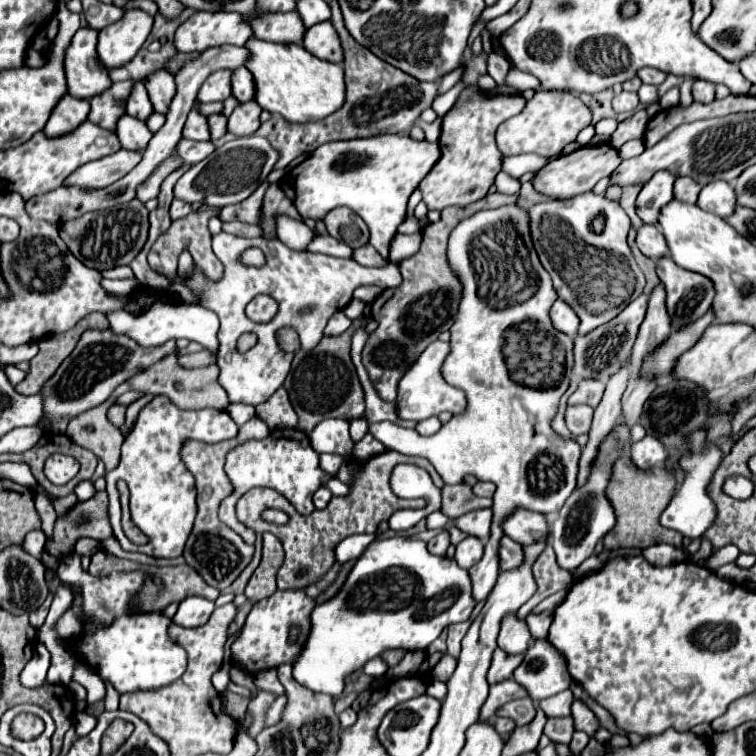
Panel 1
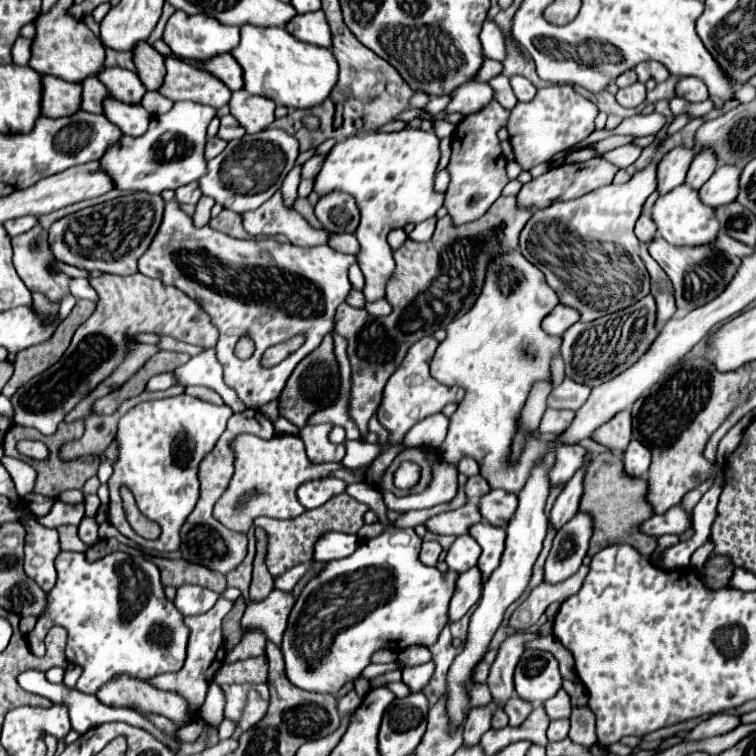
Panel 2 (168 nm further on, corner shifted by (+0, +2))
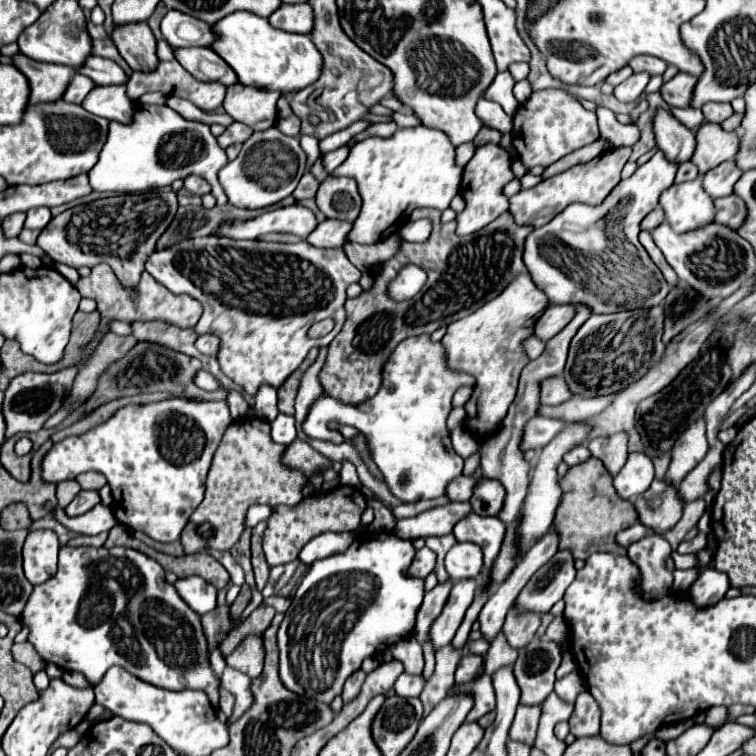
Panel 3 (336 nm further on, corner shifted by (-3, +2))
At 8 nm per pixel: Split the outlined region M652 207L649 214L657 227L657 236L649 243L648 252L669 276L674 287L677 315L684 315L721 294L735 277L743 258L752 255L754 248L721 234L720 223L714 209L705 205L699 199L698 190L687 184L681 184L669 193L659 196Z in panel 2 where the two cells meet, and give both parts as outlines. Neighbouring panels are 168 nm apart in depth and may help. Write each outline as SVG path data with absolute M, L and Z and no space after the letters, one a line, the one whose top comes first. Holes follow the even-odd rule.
M681 184L669 193L659 196L652 207L649 214L657 227L657 236L674 247L712 245L721 235L720 223L714 209L705 205L699 199L698 190L687 184Z
M721 234L712 245L702 247L674 247L656 236L648 246L648 252L667 273L674 287L677 315L684 315L715 299L729 285L739 270L743 258L752 255L754 248L744 245L728 235Z

